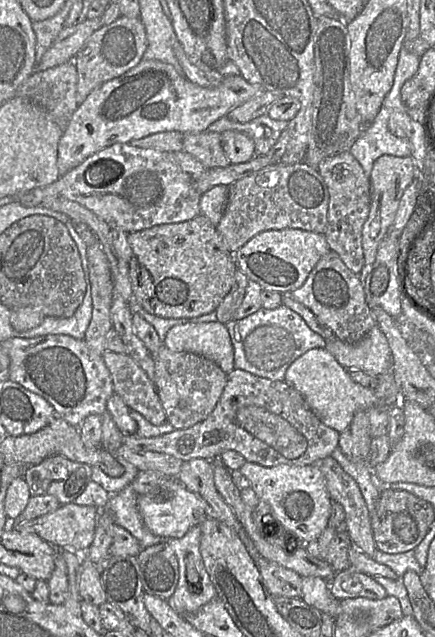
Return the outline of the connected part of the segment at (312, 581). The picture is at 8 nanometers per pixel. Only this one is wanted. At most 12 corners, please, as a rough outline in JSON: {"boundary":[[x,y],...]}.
{"boundary":[[303,577],[301,599],[333,618],[340,600],[329,581]]}

